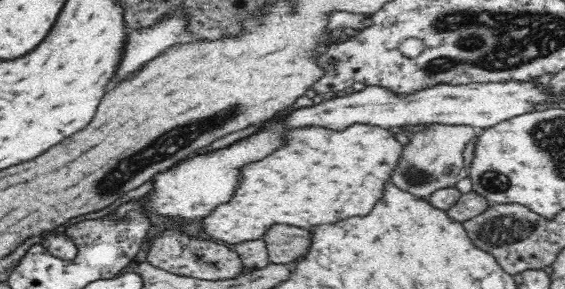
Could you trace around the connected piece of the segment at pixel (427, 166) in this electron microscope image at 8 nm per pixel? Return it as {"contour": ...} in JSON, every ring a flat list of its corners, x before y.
{"contour":[[429,124,423,131,413,132,408,136,411,143,403,147,403,159,391,175,393,185,421,200,427,200,434,191,453,187,457,181,468,176,463,168,463,150,467,141,475,137,474,127]]}

